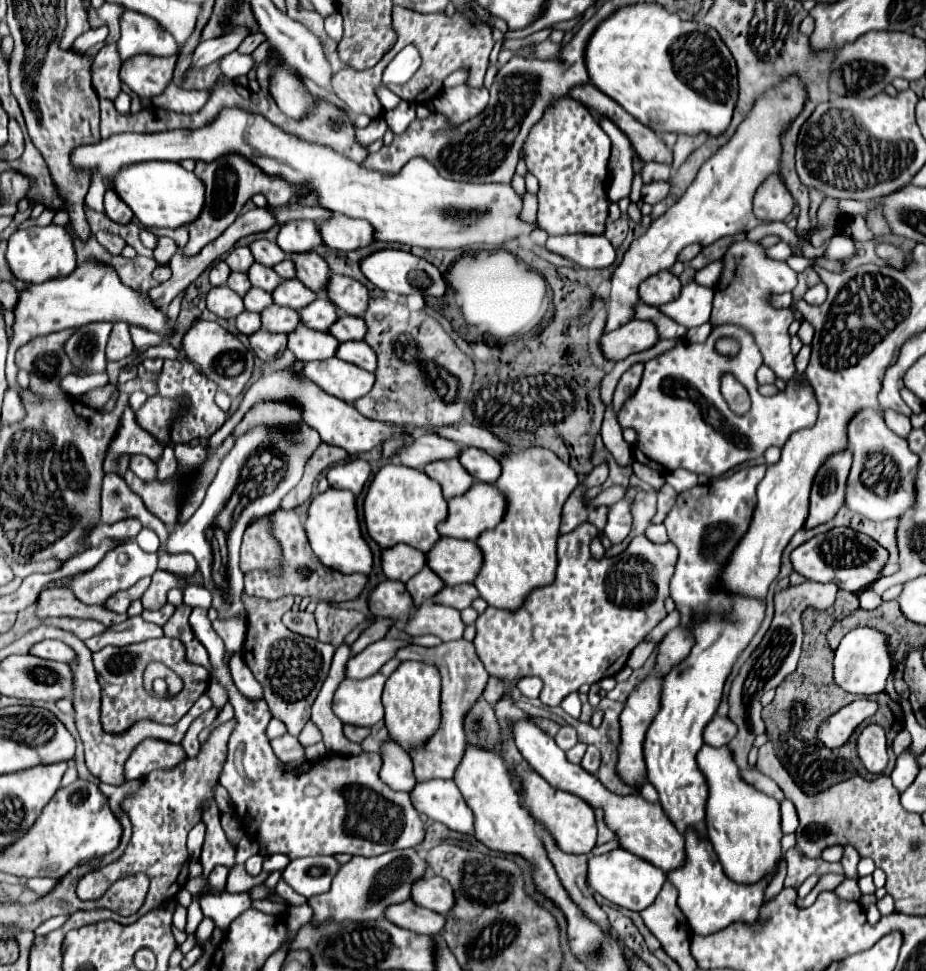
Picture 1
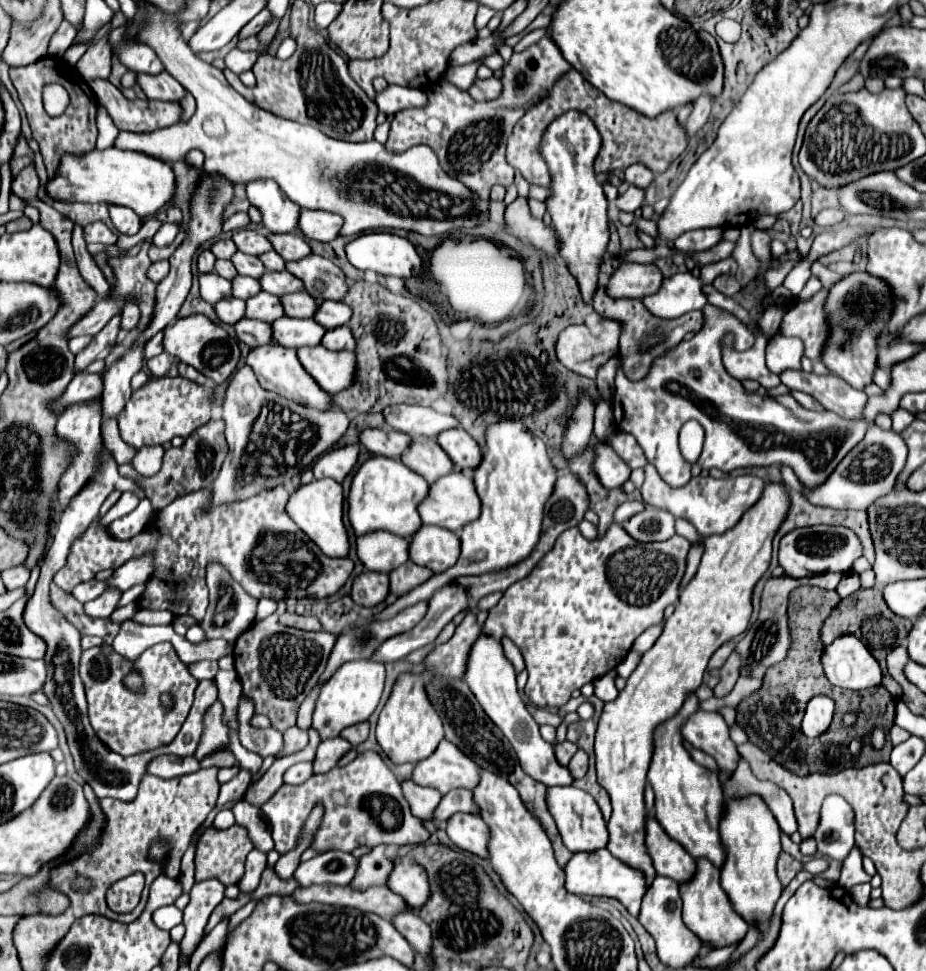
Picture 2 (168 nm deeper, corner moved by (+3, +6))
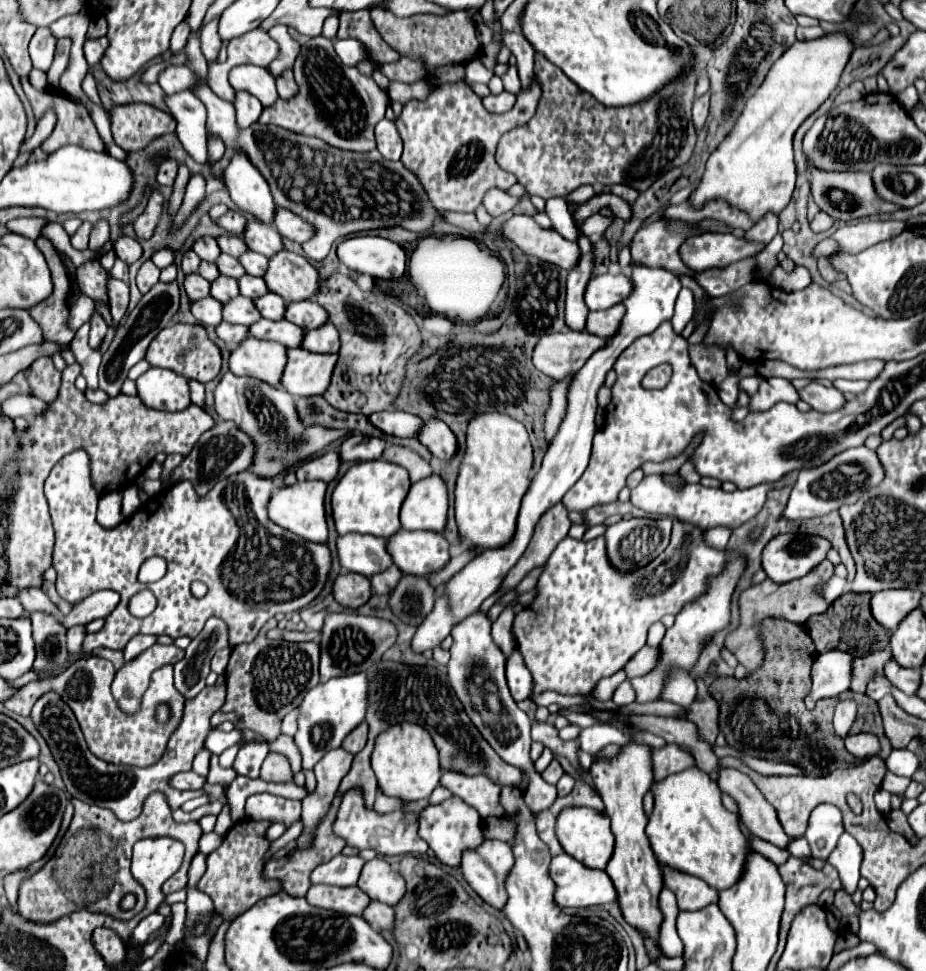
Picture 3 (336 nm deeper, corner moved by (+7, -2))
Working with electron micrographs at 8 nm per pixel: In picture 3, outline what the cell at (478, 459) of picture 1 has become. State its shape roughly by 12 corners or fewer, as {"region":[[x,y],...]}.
{"region":[[440,419],[424,421],[416,437],[436,459],[452,459],[456,437]]}

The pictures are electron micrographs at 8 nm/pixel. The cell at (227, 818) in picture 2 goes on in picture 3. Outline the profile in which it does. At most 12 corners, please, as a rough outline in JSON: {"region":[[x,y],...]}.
{"region":[[214,831],[202,835],[200,851],[208,855],[220,843],[222,837]]}

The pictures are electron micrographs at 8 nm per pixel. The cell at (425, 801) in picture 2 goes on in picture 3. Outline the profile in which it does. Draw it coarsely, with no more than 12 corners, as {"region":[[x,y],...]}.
{"region":[[450,797],[420,811],[420,837],[460,867],[484,841],[482,817]]}

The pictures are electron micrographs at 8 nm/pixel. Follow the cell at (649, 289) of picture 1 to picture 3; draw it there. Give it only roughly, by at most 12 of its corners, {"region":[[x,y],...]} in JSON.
{"region":[[598,275],[584,291],[590,311],[602,311],[632,291],[630,277]]}

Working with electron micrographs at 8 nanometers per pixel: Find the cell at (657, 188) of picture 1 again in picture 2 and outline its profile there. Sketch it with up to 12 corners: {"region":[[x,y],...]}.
{"region":[[630,185],[616,207],[634,213],[644,203],[644,189]]}

